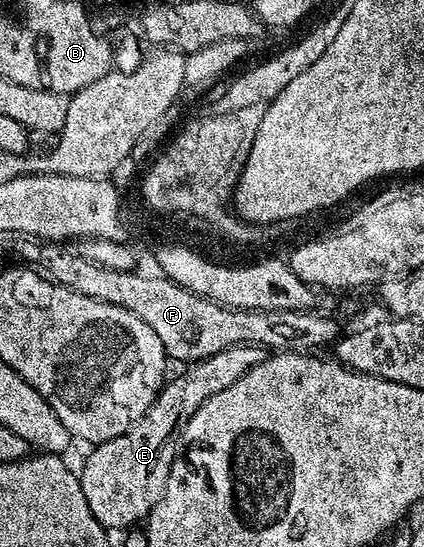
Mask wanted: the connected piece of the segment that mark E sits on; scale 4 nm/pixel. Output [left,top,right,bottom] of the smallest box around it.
[79,344,264,531]

